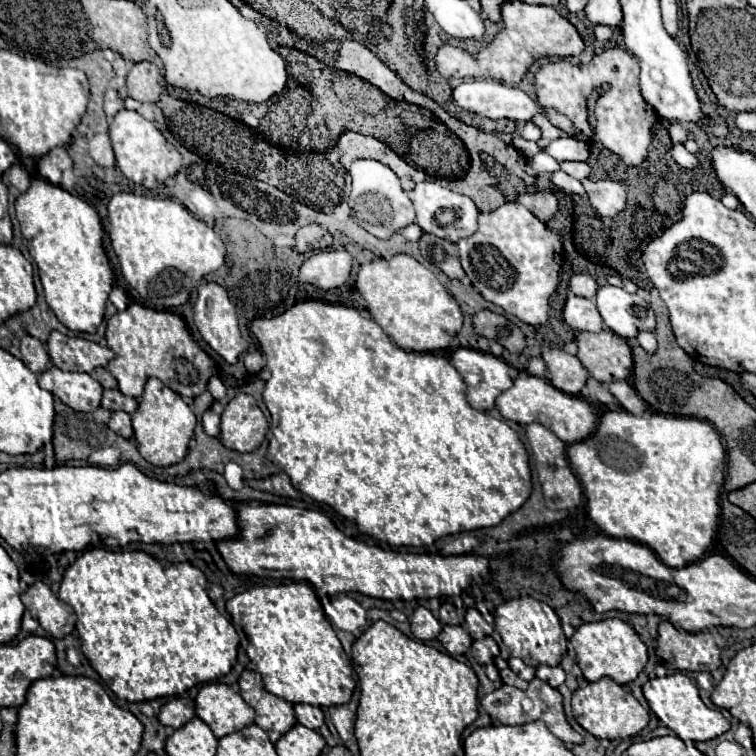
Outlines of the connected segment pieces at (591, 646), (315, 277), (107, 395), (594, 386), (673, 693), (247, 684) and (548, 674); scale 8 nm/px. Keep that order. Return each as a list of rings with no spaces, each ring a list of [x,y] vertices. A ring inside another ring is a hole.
[[[604,619],[598,623],[584,623],[576,629],[570,643],[576,651],[578,667],[582,669],[582,673],[588,681],[612,677],[616,683],[624,685],[624,683],[634,681],[640,675],[640,671],[646,667],[646,661],[648,661],[646,645],[640,641],[636,631],[622,619]]]
[[[330,249],[318,251],[300,267],[300,279],[320,289],[342,287],[352,271],[352,255],[346,251]]]
[[[106,389],[102,395],[102,407],[108,411],[126,411],[132,415],[138,408],[138,401],[123,395],[118,389]]]
[[[592,377],[586,381],[586,385],[584,385],[584,389],[582,389],[582,397],[588,399],[588,401],[604,403],[604,405],[608,405],[610,409],[618,409],[618,401],[616,401],[614,395],[608,391],[608,387],[602,385],[602,383],[598,383],[598,381],[592,379]]]
[[[672,673],[646,681],[644,697],[658,719],[666,727],[670,727],[682,741],[710,741],[730,729],[728,719],[720,711],[712,711],[702,703],[698,687],[684,673]]]
[[[244,669],[238,685],[242,699],[256,711],[256,725],[268,733],[272,743],[276,743],[286,731],[296,725],[294,705],[268,693],[262,685],[258,671]]]
[[[540,665],[536,669],[536,677],[546,681],[548,685],[552,687],[558,687],[564,683],[564,669],[558,665],[558,667],[548,667],[548,665]]]

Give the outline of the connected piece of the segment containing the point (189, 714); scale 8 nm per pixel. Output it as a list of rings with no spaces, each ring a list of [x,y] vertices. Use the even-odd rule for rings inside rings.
[[[176,697],[176,699],[168,701],[168,703],[164,703],[162,709],[160,709],[160,713],[158,713],[160,723],[168,725],[172,729],[182,727],[184,723],[188,723],[194,717],[196,717],[196,713],[194,713],[194,701],[186,699],[186,697]]]

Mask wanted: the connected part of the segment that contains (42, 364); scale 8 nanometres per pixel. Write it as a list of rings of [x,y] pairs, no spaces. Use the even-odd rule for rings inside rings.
[[[26,335],[26,337],[22,339],[22,343],[20,343],[20,353],[22,353],[20,359],[24,361],[24,365],[26,365],[32,373],[40,375],[42,371],[48,369],[50,357],[48,357],[46,349],[42,347],[42,343],[40,343],[36,337]]]

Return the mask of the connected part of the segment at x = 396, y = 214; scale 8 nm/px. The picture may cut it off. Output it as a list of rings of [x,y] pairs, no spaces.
[[[358,159],[352,163],[350,175],[352,175],[352,191],[348,197],[348,205],[352,209],[354,221],[362,229],[366,229],[368,233],[372,233],[380,239],[388,239],[402,227],[414,223],[414,219],[416,219],[414,205],[410,203],[408,195],[402,191],[400,179],[396,177],[396,173],[390,167],[386,167],[378,161],[372,161],[372,159]]]

